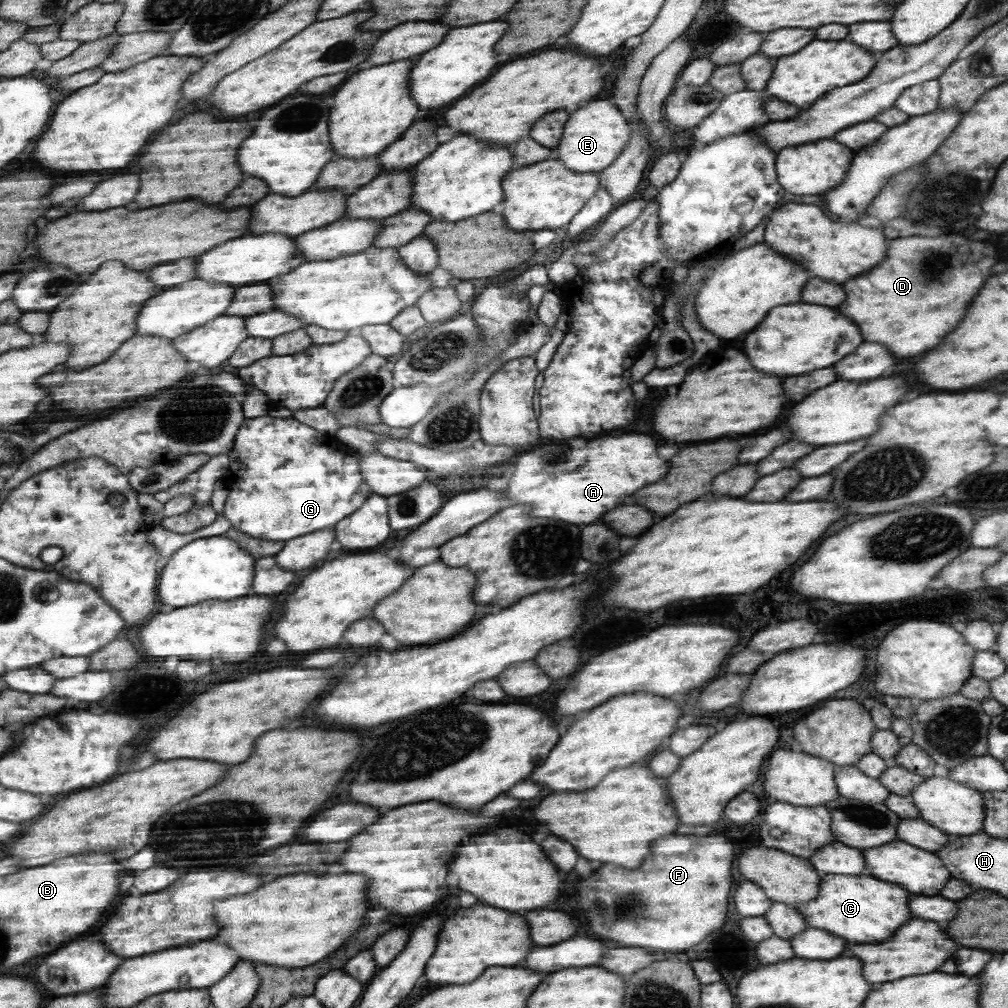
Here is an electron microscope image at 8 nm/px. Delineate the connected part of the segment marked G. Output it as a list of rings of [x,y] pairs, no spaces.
[[[262,410],[249,412],[229,456],[229,472],[222,478],[228,488],[224,518],[236,530],[264,540],[292,540],[314,530],[332,528],[336,522],[353,514],[373,494],[362,476],[361,456],[333,437],[322,437],[317,428],[292,418],[274,418]]]

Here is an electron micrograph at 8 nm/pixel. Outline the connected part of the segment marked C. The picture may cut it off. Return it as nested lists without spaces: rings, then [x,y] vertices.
[[[824,874],[818,900],[798,905],[798,912],[804,916],[810,928],[826,930],[834,936],[840,936],[848,942],[874,944],[888,940],[904,922],[912,918],[908,910],[908,898],[911,892],[899,884],[890,884],[872,876],[834,876]]]

